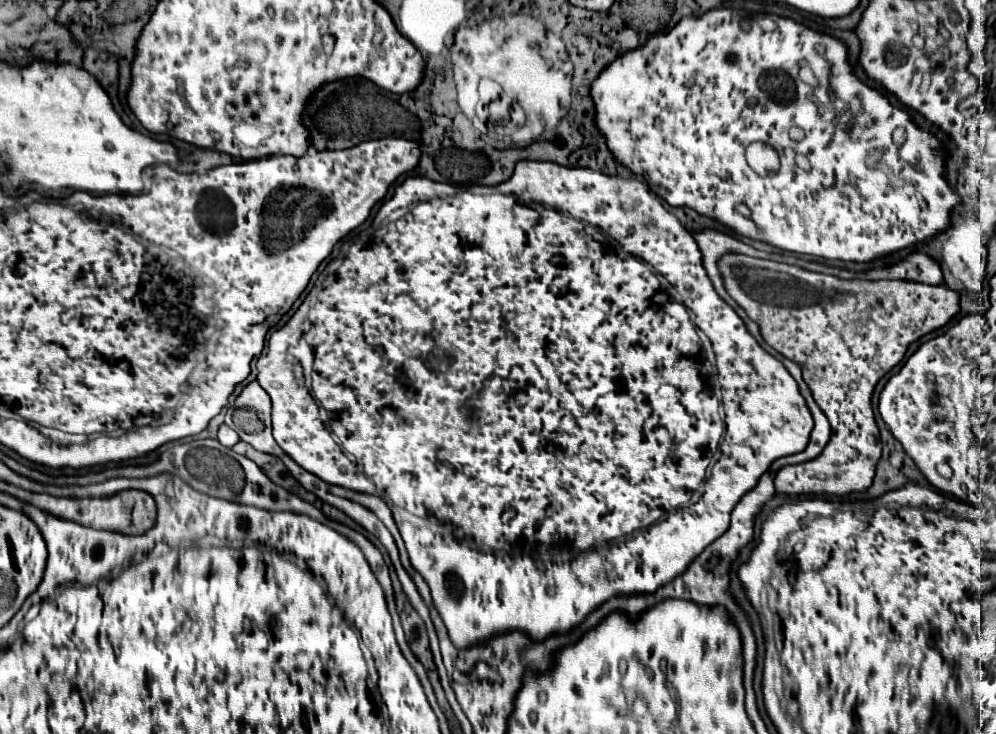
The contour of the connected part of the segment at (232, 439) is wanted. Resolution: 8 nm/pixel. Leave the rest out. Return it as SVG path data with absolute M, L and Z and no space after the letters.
M222 425L222 427L218 429L218 441L220 441L224 447L234 447L234 445L240 441L240 437L238 437L238 433L236 433L234 429L230 429L228 425Z

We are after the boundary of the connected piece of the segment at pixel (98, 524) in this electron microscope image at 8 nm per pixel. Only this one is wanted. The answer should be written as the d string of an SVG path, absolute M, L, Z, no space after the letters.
M122 491L104 499L72 499L72 521L90 525L92 529L110 529L122 535L142 535L156 521L156 503L148 493L142 491Z

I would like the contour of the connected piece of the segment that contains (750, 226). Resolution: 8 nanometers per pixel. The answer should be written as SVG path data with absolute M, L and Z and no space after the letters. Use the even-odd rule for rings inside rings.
M724 7L710 9L698 17L682 17L668 33L650 37L638 49L628 49L618 59L614 59L606 69L602 69L602 73L594 79L594 85L590 87L590 95L594 97L594 109L596 109L594 123L598 125L598 131L606 137L606 145L608 145L610 153L614 153L614 159L620 165L628 167L634 175L644 177L648 181L650 189L656 195L660 195L668 205L692 207L700 215L716 219L718 223L730 227L738 235L744 235L754 241L764 241L782 251L822 257L828 261L840 259L840 261L854 261L854 263L870 263L878 257L890 255L904 247L914 247L918 243L930 241L934 235L938 235L940 231L950 227L950 211L958 203L962 203L960 195L950 187L950 183L944 177L946 153L942 149L942 141L934 133L920 129L912 121L910 113L906 113L906 109L892 105L880 89L868 87L864 81L860 81L854 75L854 71L848 63L848 49L846 49L844 41L840 41L832 35L824 35L820 31L814 31L788 17L778 17L772 13L734 11L734 9L724 9ZM800 57L826 57L828 63L836 63L834 65L836 69L830 75L830 87L826 91L810 89L810 87L817 86L817 79L809 69L801 69ZM780 87L792 87L792 95L790 95L792 101L788 101L788 103L776 101L778 91L782 91ZM898 127L906 129L906 141L902 145L894 143L894 139L892 139L894 129L898 129ZM752 141L762 141L776 149L776 153L780 155L780 171L776 171L770 177L760 177L758 173L754 175L754 171L750 169L750 165L744 159L744 149Z

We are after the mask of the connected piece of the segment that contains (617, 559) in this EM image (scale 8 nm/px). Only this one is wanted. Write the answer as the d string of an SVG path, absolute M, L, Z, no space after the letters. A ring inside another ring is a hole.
M520 161L512 177L497 186L458 187L450 183L436 183L428 177L408 177L396 187L390 201L383 202L372 227L358 233L358 237L350 243L348 253L342 253L329 262L312 291L318 292L318 297L315 294L308 295L294 317L272 333L268 359L258 359L258 383L272 399L274 439L290 459L322 481L358 493L376 495L392 505L392 514L406 543L410 563L428 583L434 607L448 629L450 641L458 649L468 649L478 643L484 645L492 637L512 631L528 633L532 641L542 641L554 633L566 633L578 627L598 605L610 597L654 593L658 587L682 575L690 561L694 561L694 557L698 557L706 545L710 545L728 529L730 511L734 509L736 501L756 487L760 475L768 471L772 461L806 449L810 441L814 421L804 397L800 395L798 383L778 359L758 345L738 313L726 301L722 301L718 293L714 293L714 285L702 265L702 253L694 237L674 215L662 207L650 189L636 179L608 177L600 171L562 167L548 161ZM670 283L678 294L672 295L668 289ZM708 339L712 339L722 403L726 409L726 435L718 414L716 395L710 393L712 385L708 385L706 379L702 383L706 357L700 353L701 342L707 342ZM311 372L312 393L316 401L310 395ZM323 407L330 415L330 421L323 420L320 411ZM712 461L714 465L710 479L704 483L702 499L696 505L684 505L690 503L692 493L706 479L706 469ZM578 549L592 551L576 553ZM562 551L574 551L574 555L570 559L562 559Z

